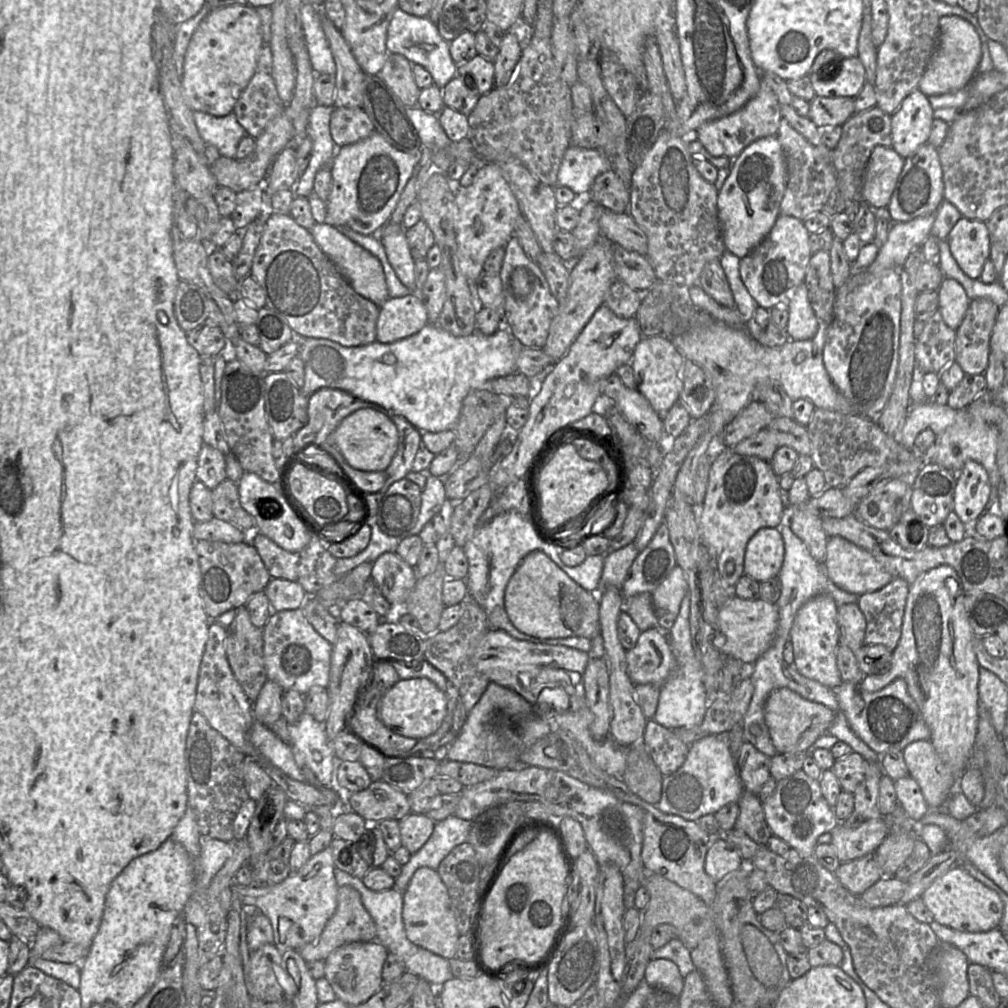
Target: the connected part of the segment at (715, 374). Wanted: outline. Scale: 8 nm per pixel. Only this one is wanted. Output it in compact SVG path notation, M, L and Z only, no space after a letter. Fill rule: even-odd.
M715 320L704 327L671 337L685 359L699 365L711 379L715 389L715 401L709 411L709 428L684 460L674 483L674 491L684 496L693 505L694 478L700 459L710 454L713 457L717 441L725 427L754 401L753 390L760 380L777 381L794 402L810 400L816 408L853 414L853 406L833 385L823 364L823 350L829 323L820 323L813 338L808 340L788 339L783 345L767 347L753 339L747 331L736 330Z

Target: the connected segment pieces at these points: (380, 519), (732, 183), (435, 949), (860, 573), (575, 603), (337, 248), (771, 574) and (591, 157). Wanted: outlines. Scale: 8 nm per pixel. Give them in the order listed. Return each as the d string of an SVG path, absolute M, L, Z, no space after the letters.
M406 477L393 482L382 495L375 515L376 523L387 535L410 531L418 519L422 489Z
M776 135L754 140L732 160L730 172L717 196L726 250L741 259L766 237L780 215L786 183L785 159Z
M420 867L403 893L402 919L410 942L447 960L455 958L460 937L448 891L436 870Z
M829 538L826 551L824 568L828 577L849 593L860 596L874 592L895 579L871 553L845 538Z
M541 550L532 551L518 565L505 590L505 608L516 629L535 638L583 637L591 640L600 634L599 598L596 593L584 590Z
M315 223L308 231L356 293L379 308L390 298L383 267L375 256L342 234L337 227L329 224Z
M761 528L748 541L744 574L757 582L777 577L784 560L784 542L779 528Z
M570 144L564 152L557 183L578 196L589 196L595 178L611 168L609 159L600 149L587 149Z

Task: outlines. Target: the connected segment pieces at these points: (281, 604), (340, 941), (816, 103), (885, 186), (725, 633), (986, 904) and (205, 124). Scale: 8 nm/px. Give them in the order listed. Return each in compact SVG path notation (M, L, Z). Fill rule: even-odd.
M271 578L264 591L273 611L301 608L308 598L299 583L282 578Z
M351 886L338 887L337 907L321 935L312 943L300 948L298 953L306 962L324 961L335 949L353 942L370 942L377 938L376 926L363 906L360 893Z
M815 95L809 101L808 118L818 128L842 126L854 113L855 97L823 97Z
M892 146L874 147L864 173L862 199L874 207L887 207L904 162Z
M733 595L718 610L718 633L713 640L713 646L725 658L734 658L744 665L753 665L772 645L778 619L779 614L775 604L761 599L744 600Z
M953 866L922 894L922 901L934 921L963 932L986 932L999 928L1003 902L996 892L980 883L960 866Z
M194 111L193 116L199 135L205 144L214 145L222 157L236 159L240 140L249 135L238 122L235 113L216 117Z

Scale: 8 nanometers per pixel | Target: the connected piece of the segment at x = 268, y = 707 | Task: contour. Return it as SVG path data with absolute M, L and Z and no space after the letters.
M267 680L253 704L255 721L270 725L282 716L283 688L272 680Z

